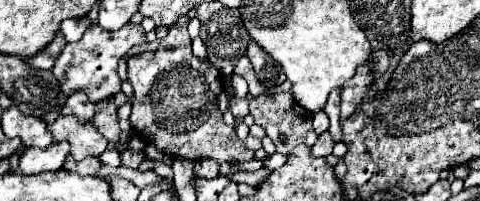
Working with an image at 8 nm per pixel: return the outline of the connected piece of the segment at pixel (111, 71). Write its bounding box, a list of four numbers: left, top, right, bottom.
[53,24,145,102]

